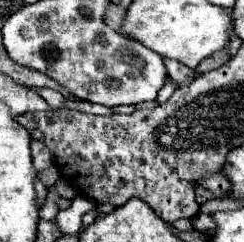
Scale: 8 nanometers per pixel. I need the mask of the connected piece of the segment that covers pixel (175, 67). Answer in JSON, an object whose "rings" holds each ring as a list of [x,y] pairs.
{"rings":[[[164,58],[164,64],[166,64],[168,76],[172,78],[172,82],[174,82],[176,88],[178,86],[182,88],[182,86],[186,86],[186,84],[190,84],[194,80],[194,70],[188,68],[186,64],[182,64],[178,60],[170,60],[170,58]]]}

